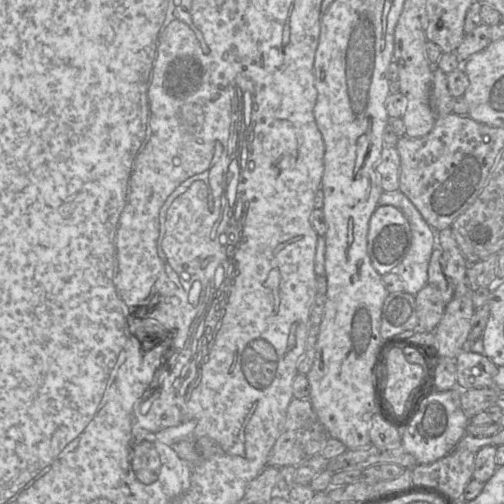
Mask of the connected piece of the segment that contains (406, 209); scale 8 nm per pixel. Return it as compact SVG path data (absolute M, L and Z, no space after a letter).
M400 190L383 192L378 205L391 205L398 208L410 224L411 245L402 261L391 272L397 273L402 279L403 291L415 296L428 284L428 265L437 244L438 234Z

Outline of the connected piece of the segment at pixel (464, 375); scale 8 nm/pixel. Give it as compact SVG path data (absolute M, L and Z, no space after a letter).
M464 350L456 358L457 388L470 390L495 387L494 377L498 368L484 354Z

